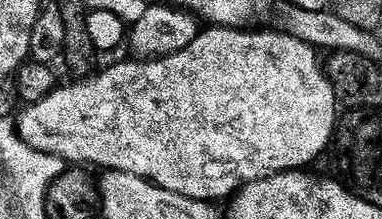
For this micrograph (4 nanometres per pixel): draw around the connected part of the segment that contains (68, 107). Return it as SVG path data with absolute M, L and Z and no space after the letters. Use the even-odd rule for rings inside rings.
M207 27L200 31L197 39L193 39L193 43L189 43L189 47L168 57L119 61L116 65L109 66L108 69L100 68L92 76L72 80L72 85L60 84L49 95L45 95L45 99L26 106L18 114L17 128L21 139L25 143L29 143L29 147L33 147L37 151L45 151L49 155L57 155L72 166L92 167L91 165L96 165L99 171L125 171L129 175L137 175L146 181L152 181L154 185L159 185L165 191L173 191L177 195L185 195L189 199L212 203L219 203L222 197L230 198L250 181L260 181L262 177L271 177L275 173L306 170L311 167L307 165L313 164L326 151L327 144L330 141L332 144L333 138L336 136L335 105L337 106L337 98L329 83L324 66L321 64L320 54L314 46L288 33L271 29L263 29L260 33L254 33L254 28L251 27L241 29Z

